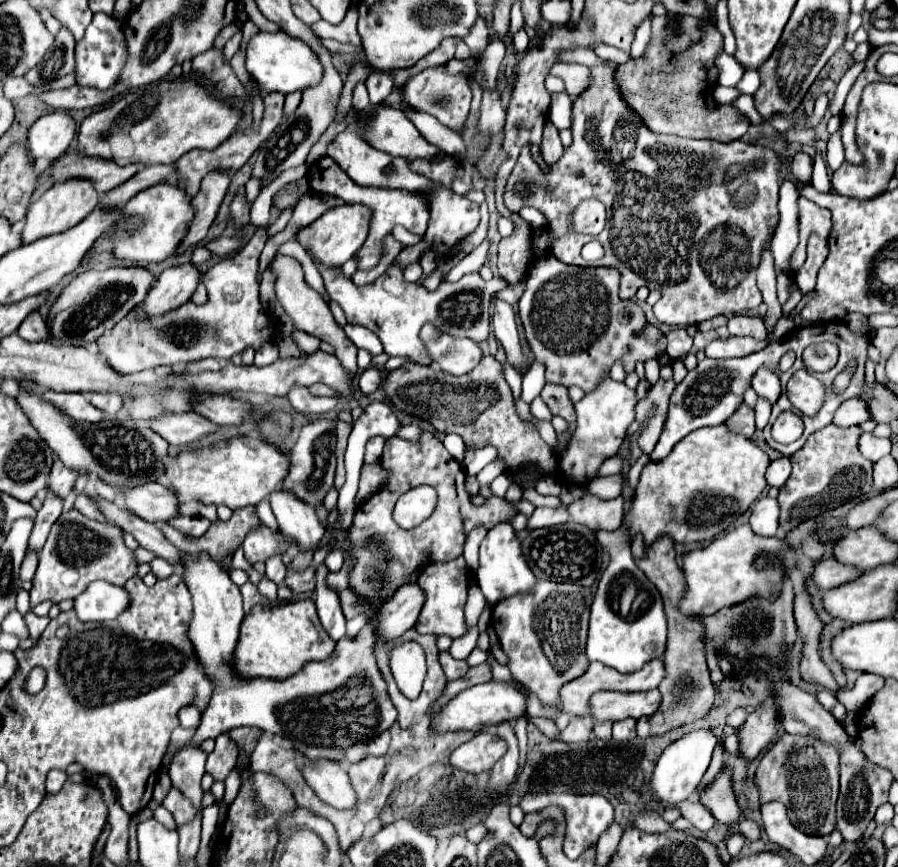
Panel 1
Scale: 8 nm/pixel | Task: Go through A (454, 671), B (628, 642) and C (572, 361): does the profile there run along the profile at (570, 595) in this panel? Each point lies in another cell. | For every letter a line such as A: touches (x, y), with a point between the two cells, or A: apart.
A: apart
B: touches (590, 612)
C: apart

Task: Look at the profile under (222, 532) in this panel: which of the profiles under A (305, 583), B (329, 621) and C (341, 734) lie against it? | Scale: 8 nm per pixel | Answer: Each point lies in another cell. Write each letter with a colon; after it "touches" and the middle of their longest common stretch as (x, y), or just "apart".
A: apart
B: apart
C: touches (203, 552)

